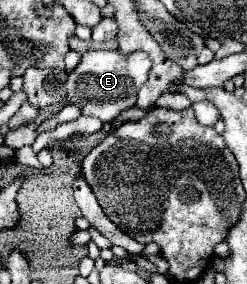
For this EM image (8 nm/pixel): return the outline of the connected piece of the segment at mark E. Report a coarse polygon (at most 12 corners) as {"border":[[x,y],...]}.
{"border":[[144,52],[82,54],[68,104],[112,122],[148,80]]}

